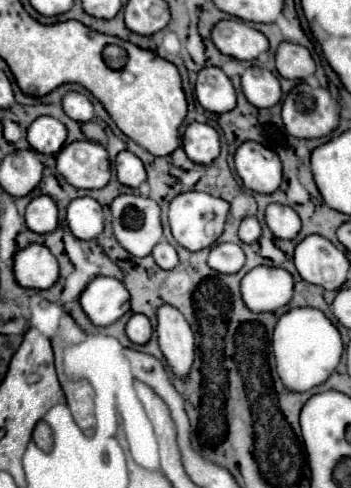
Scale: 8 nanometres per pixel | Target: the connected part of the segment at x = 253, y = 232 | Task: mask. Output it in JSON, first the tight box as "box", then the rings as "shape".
{"box":[239,216,261,244],"shape":[[[255,216],[243,218],[243,222],[239,226],[239,238],[249,244],[249,242],[255,242],[259,238],[259,234],[261,234],[261,226],[259,226],[257,218]]]}

